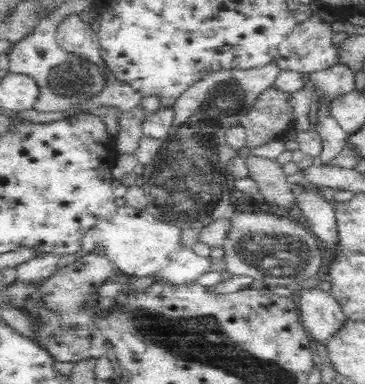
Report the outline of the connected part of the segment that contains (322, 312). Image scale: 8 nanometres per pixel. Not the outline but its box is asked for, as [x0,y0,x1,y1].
[294,288,346,344]

